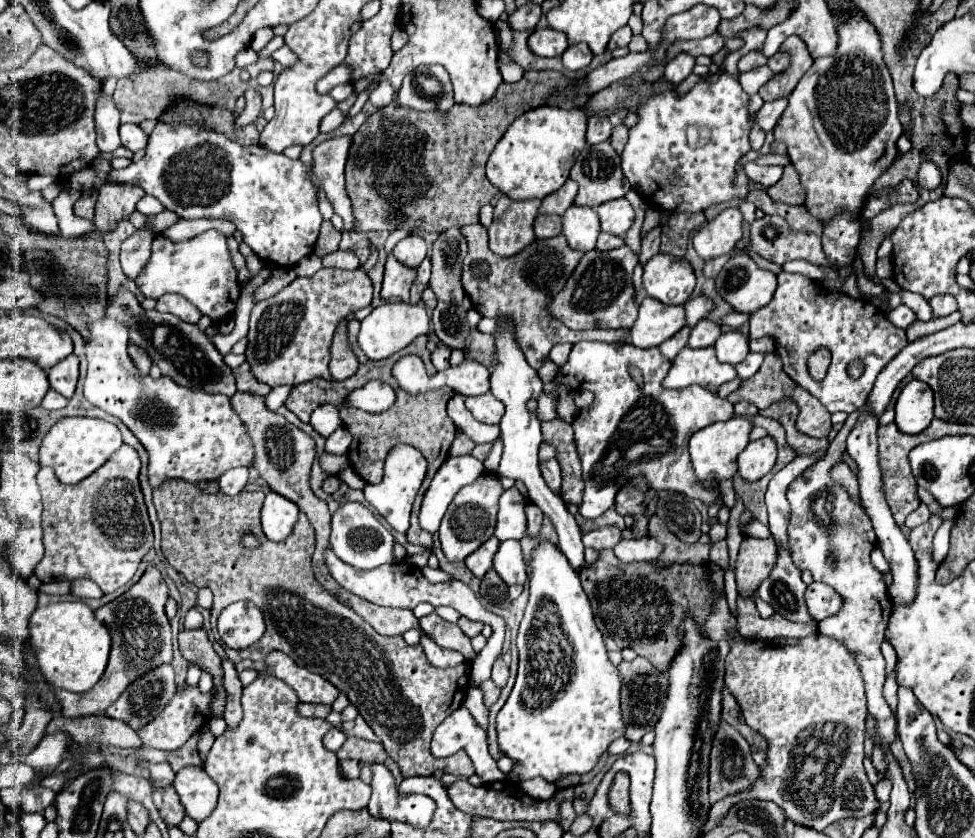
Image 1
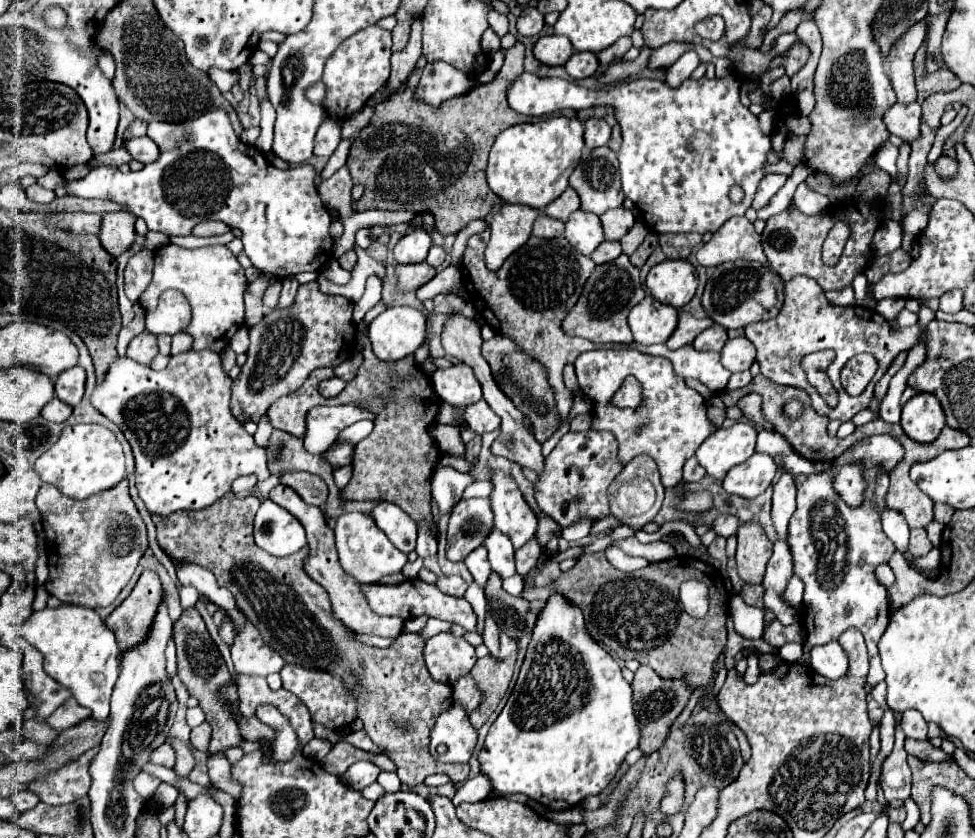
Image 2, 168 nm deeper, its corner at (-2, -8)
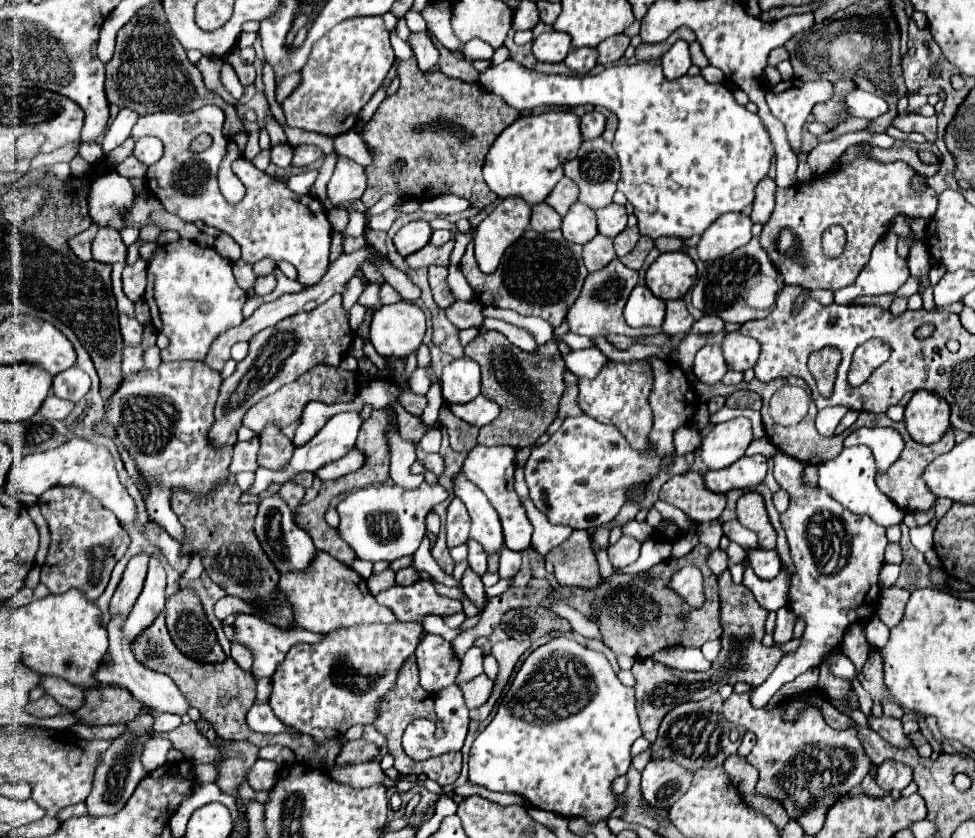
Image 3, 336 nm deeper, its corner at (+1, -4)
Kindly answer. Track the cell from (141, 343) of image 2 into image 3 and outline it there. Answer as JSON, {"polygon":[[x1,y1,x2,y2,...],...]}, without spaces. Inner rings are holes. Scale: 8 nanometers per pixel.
{"polygon":[[120,314,120,332,126,346,138,346,142,340,142,324,126,314]]}

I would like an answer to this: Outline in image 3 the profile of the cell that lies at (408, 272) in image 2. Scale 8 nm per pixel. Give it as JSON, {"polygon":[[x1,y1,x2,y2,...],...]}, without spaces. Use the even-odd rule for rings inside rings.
{"polygon":[[454,240,446,242,444,246,424,246,422,250,418,250,416,254,410,254,406,258,408,266,410,268,428,268,432,264,438,264,438,266,448,266,448,258,450,258,450,252,454,248]]}

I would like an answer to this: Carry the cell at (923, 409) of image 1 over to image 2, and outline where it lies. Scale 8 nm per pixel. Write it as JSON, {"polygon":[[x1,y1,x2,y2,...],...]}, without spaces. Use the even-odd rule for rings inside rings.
{"polygon":[[919,392,915,394,901,412,901,426,905,434,915,442,931,442,939,436,945,426,945,414,939,400,933,394]]}

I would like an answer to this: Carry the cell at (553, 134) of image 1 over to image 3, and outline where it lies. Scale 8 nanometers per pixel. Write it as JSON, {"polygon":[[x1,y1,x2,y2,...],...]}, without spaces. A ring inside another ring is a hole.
{"polygon":[[542,112,522,116,510,124,492,144,484,162,484,180,498,198,524,198,530,206,548,198,564,176,562,166,576,158,582,144,580,118,572,112]]}

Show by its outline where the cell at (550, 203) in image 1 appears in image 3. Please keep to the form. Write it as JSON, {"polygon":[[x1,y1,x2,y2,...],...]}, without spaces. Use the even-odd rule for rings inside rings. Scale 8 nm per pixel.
{"polygon":[[562,178,556,188,548,194,546,204,550,204,560,216,564,216,568,212,568,208,578,200,578,186,570,180,570,178]]}

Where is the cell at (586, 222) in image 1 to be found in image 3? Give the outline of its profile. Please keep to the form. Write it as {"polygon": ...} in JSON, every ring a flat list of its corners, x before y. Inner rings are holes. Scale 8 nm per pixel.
{"polygon":[[574,202,568,210,568,214,562,218,560,230,568,242,586,244,590,238,594,238,598,234,594,210,582,202]]}

